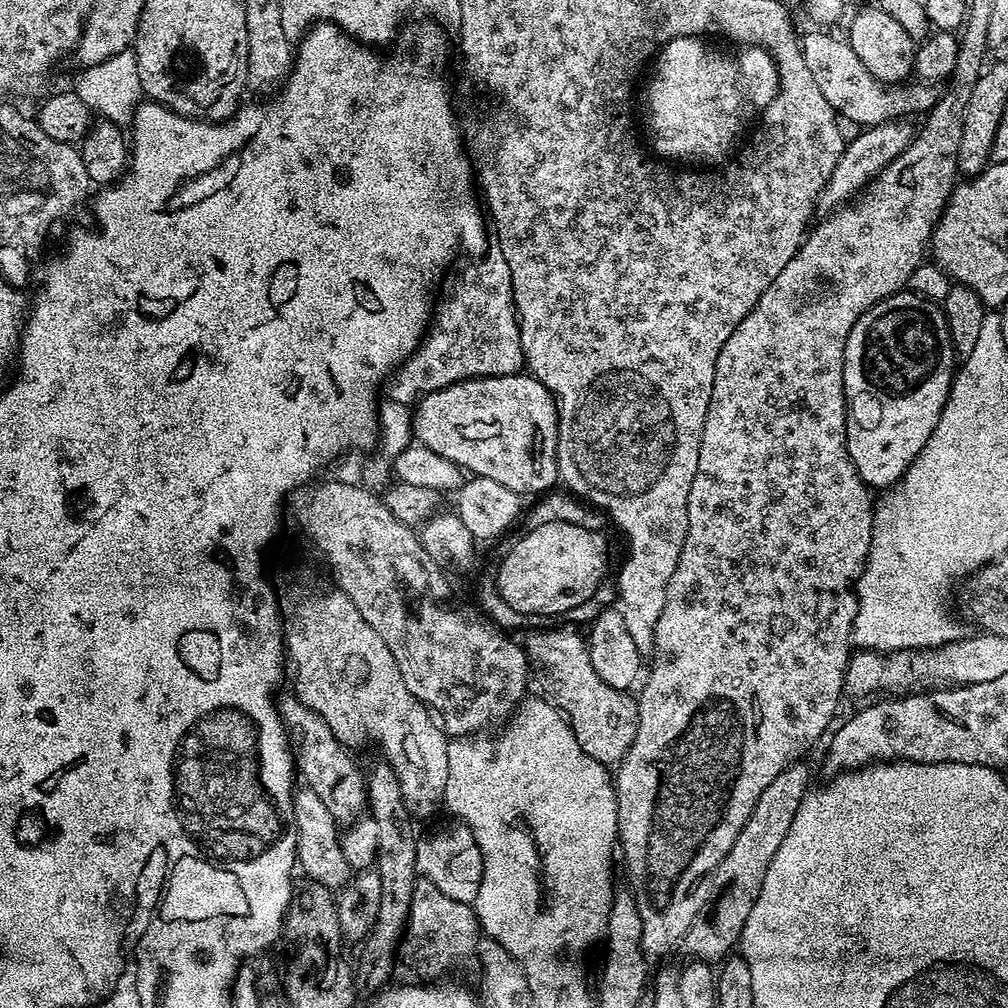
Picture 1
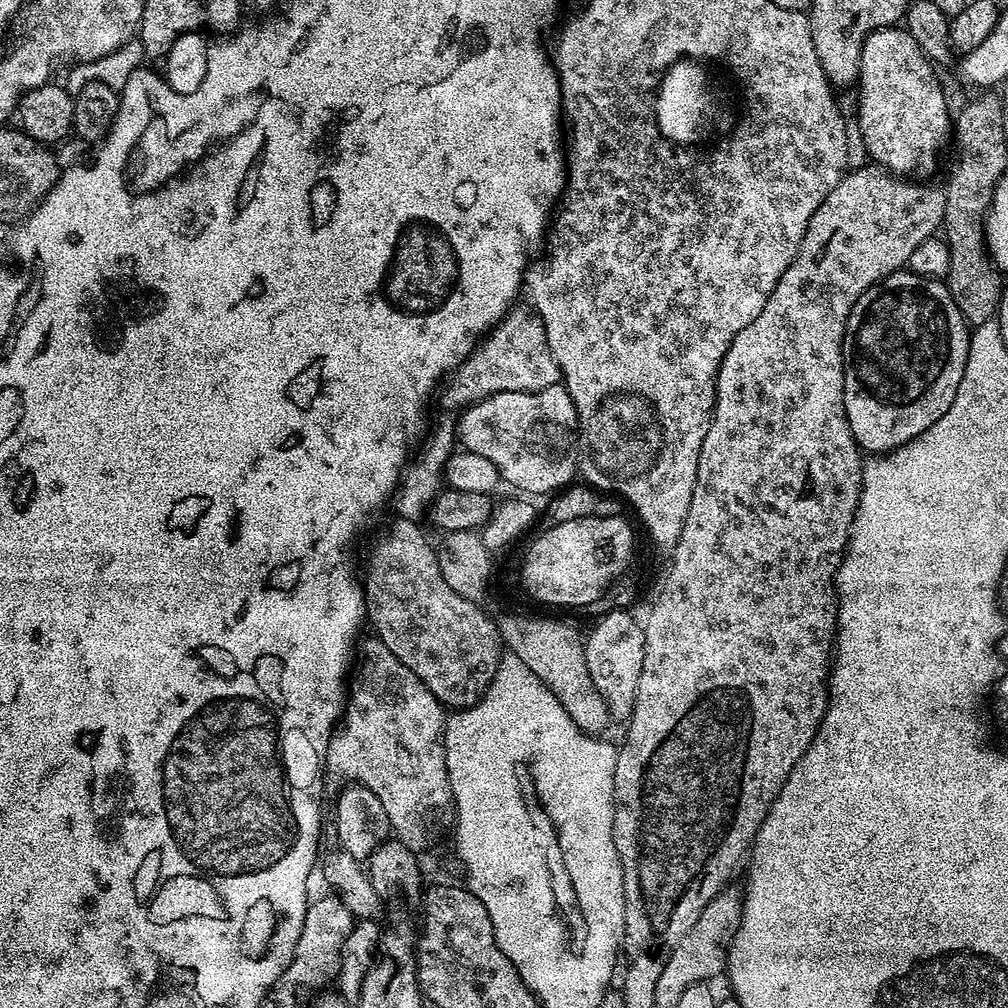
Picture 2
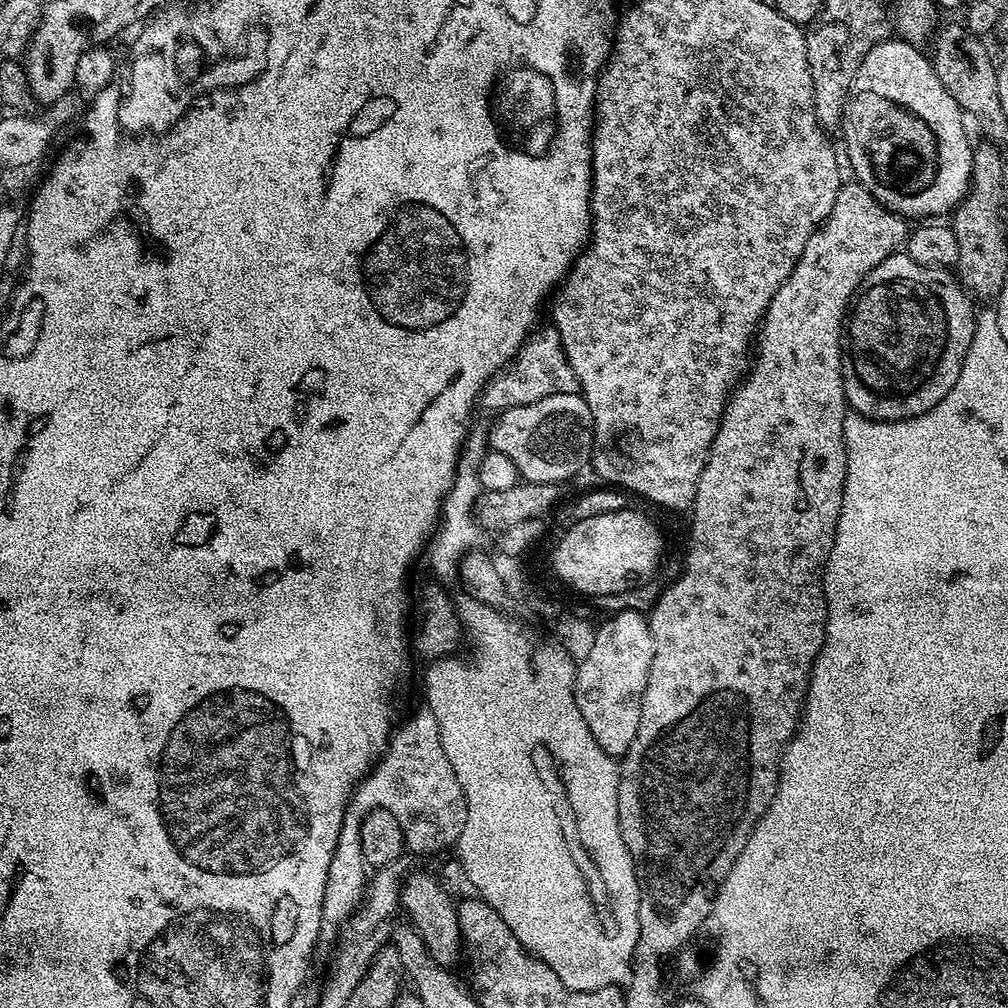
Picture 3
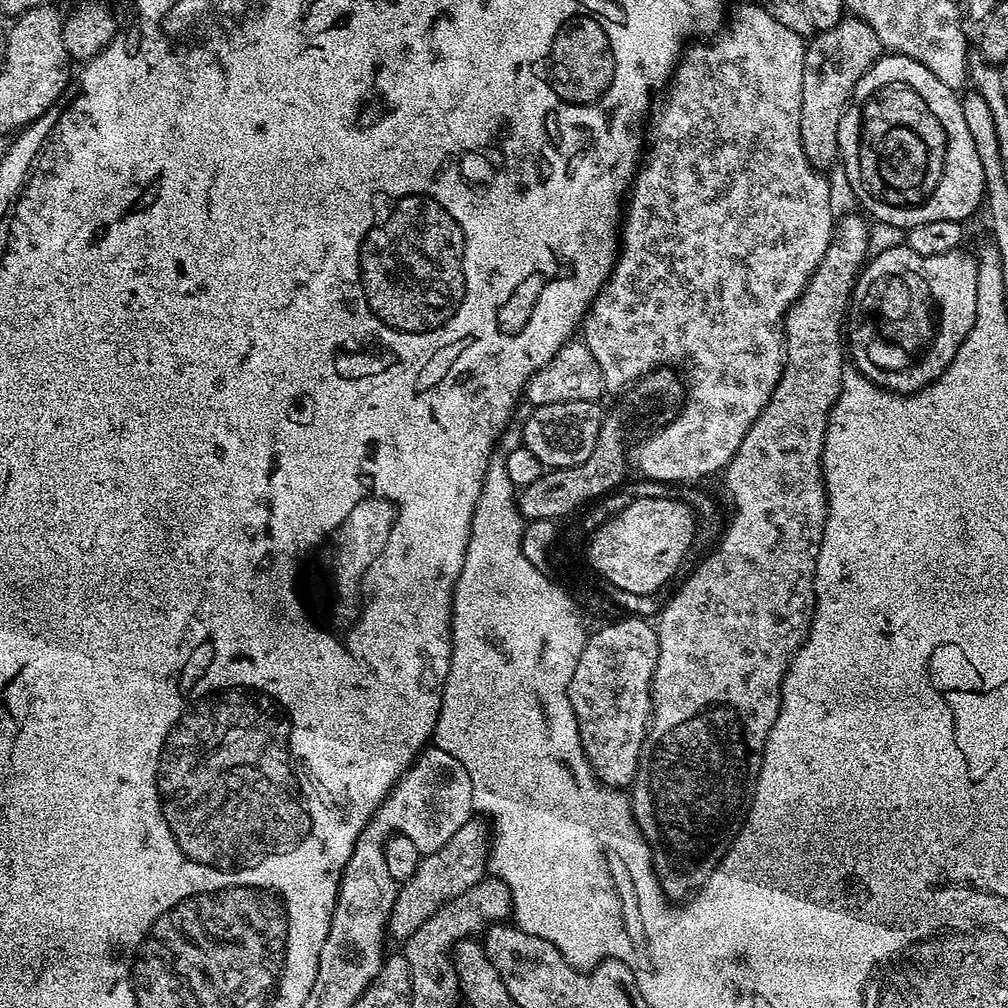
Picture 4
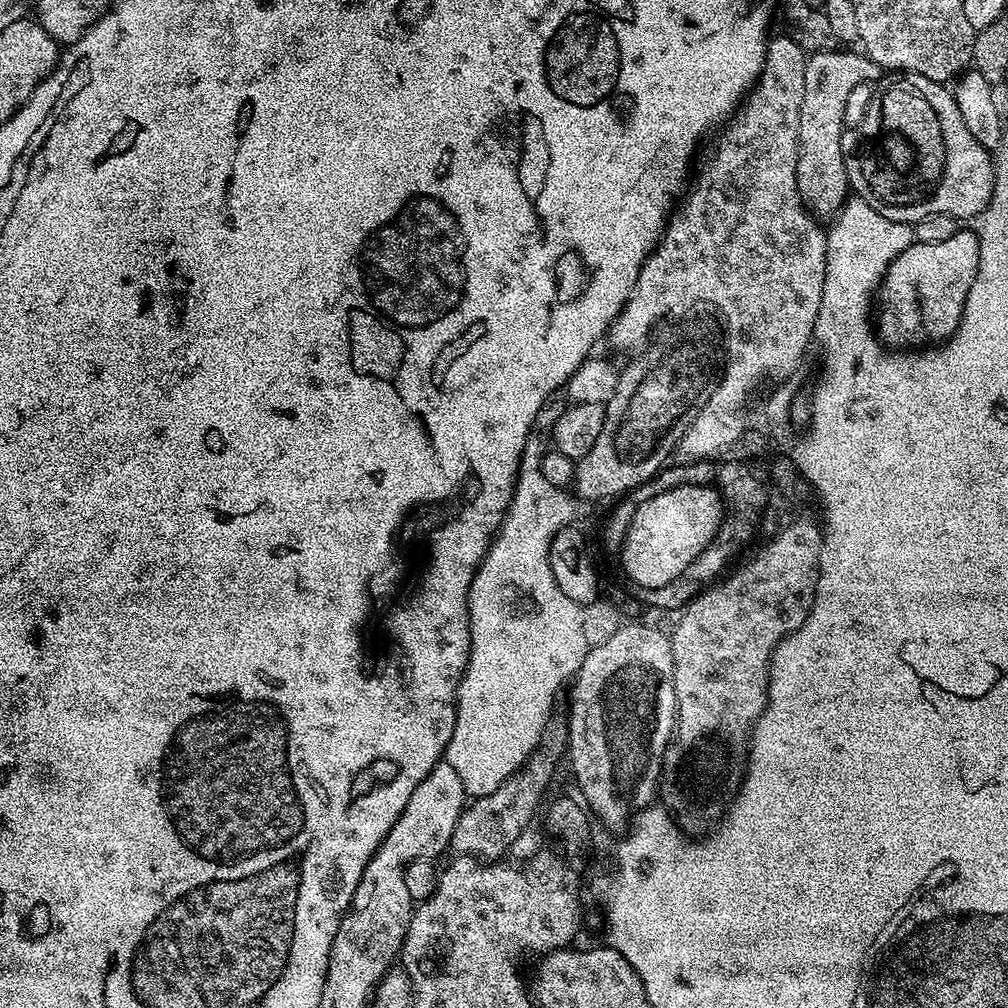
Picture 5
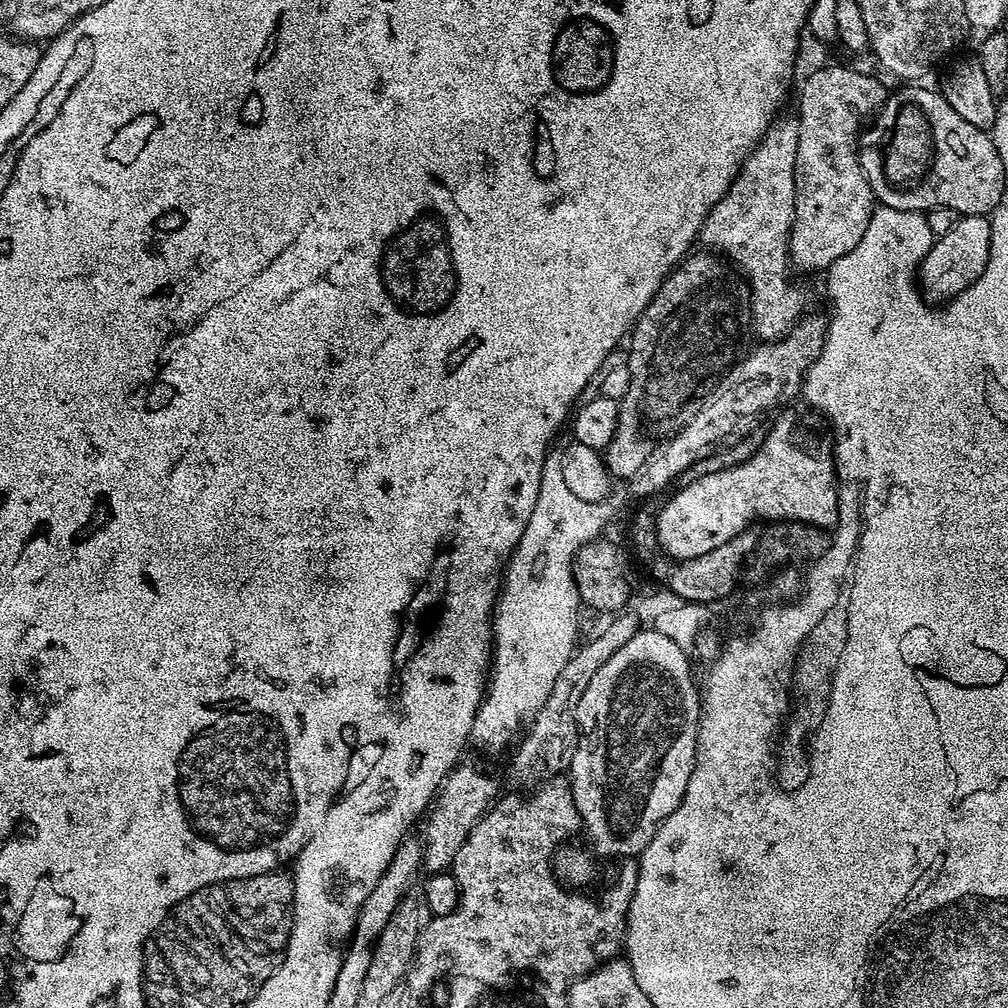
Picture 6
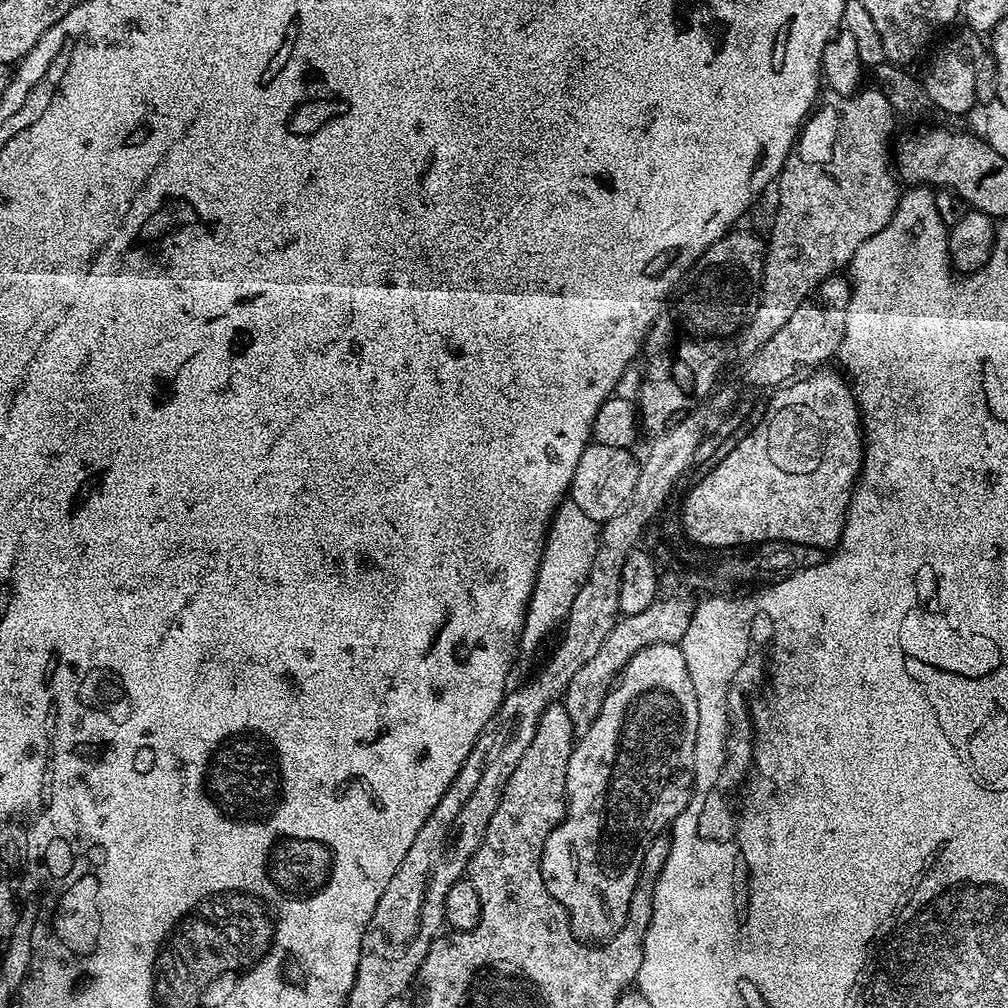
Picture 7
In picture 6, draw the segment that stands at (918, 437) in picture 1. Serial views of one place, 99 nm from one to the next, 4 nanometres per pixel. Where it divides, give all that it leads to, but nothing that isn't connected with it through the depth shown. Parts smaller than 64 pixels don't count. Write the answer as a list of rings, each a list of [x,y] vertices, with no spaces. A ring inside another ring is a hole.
[[[960,216],[954,230],[935,237],[918,269],[918,284],[923,295],[929,301],[940,302],[965,292],[980,277],[990,258],[991,237],[992,221],[988,216]]]

